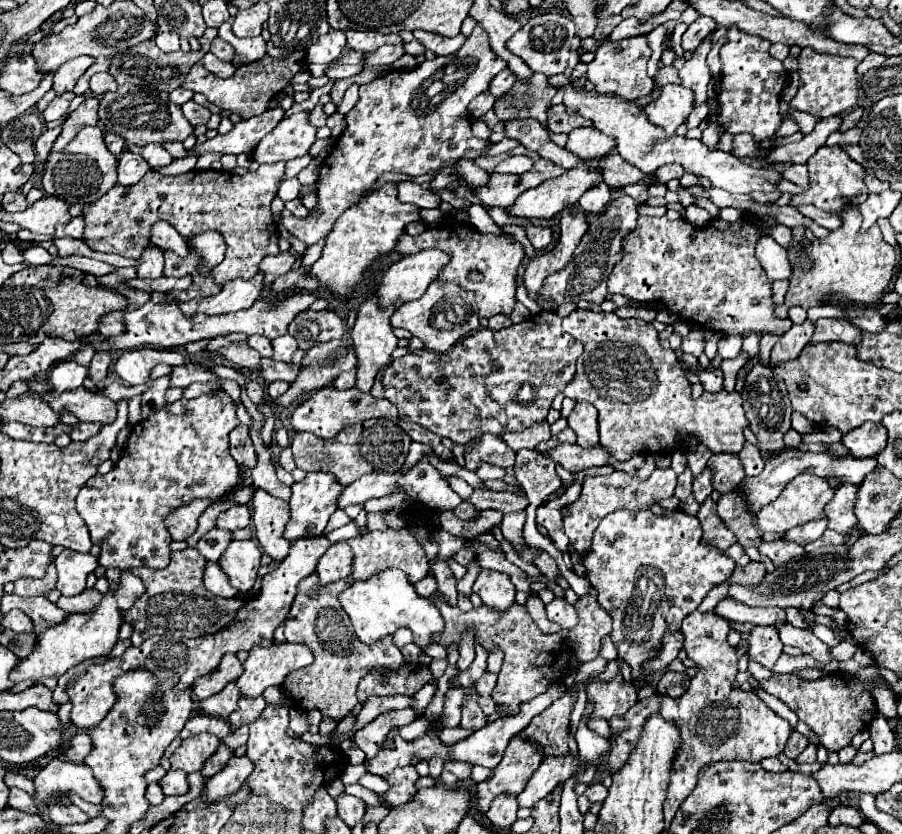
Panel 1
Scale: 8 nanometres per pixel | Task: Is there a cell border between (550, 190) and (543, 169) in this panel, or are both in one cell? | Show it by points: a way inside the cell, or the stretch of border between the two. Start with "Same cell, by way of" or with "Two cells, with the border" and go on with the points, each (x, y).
Two cells, with the border (507, 208), (512, 207), (525, 191), (538, 187), (549, 179), (560, 177), (566, 170)

